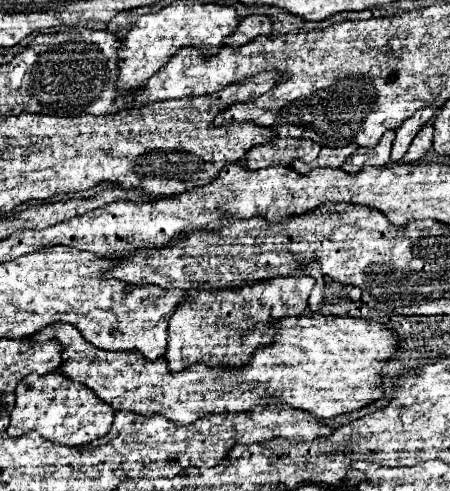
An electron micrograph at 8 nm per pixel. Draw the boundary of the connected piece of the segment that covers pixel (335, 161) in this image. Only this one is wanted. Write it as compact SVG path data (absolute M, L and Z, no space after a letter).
M324 146L320 150L320 156L312 162L312 166L332 166L332 168L340 168L344 164L344 160L356 150L356 146L344 146L344 148L328 148Z

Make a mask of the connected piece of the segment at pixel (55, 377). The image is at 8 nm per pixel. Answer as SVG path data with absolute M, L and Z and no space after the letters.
M52 372L48 376L28 374L16 388L16 406L10 414L10 426L6 432L10 436L22 436L36 430L54 444L82 446L104 436L110 430L112 420L114 408L108 408L108 404L104 404L90 388L84 388L84 384L68 380L62 372Z

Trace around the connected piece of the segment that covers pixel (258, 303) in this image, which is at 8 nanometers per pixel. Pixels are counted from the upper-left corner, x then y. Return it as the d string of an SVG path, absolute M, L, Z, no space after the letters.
M298 266L290 276L274 276L262 282L248 282L242 286L228 286L220 290L190 288L186 300L180 302L168 324L166 360L172 372L180 372L190 364L202 362L206 366L248 364L258 346L272 342L272 328L268 322L286 316L300 316L306 308L314 278L306 276L304 266Z

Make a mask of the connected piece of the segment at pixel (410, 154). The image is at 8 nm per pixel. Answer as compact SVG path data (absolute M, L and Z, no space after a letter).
M430 124L422 126L420 132L416 134L416 138L412 140L408 152L404 154L402 162L404 162L404 164L410 164L410 162L418 162L420 158L424 158L424 154L426 154L426 152L430 150L430 146L432 146L432 136L434 136L434 128L432 128Z

